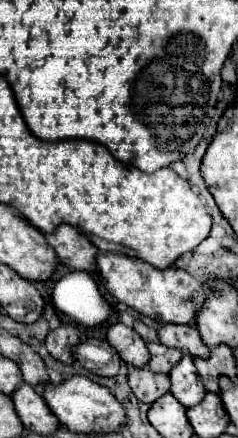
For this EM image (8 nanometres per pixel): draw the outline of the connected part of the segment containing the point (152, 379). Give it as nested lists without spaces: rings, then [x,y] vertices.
[[[130,367],[128,383],[130,383],[134,395],[138,397],[138,401],[146,403],[146,405],[152,405],[156,399],[160,399],[162,395],[166,395],[170,391],[170,377],[162,375],[162,373],[154,373],[148,367],[144,367],[144,369]]]

